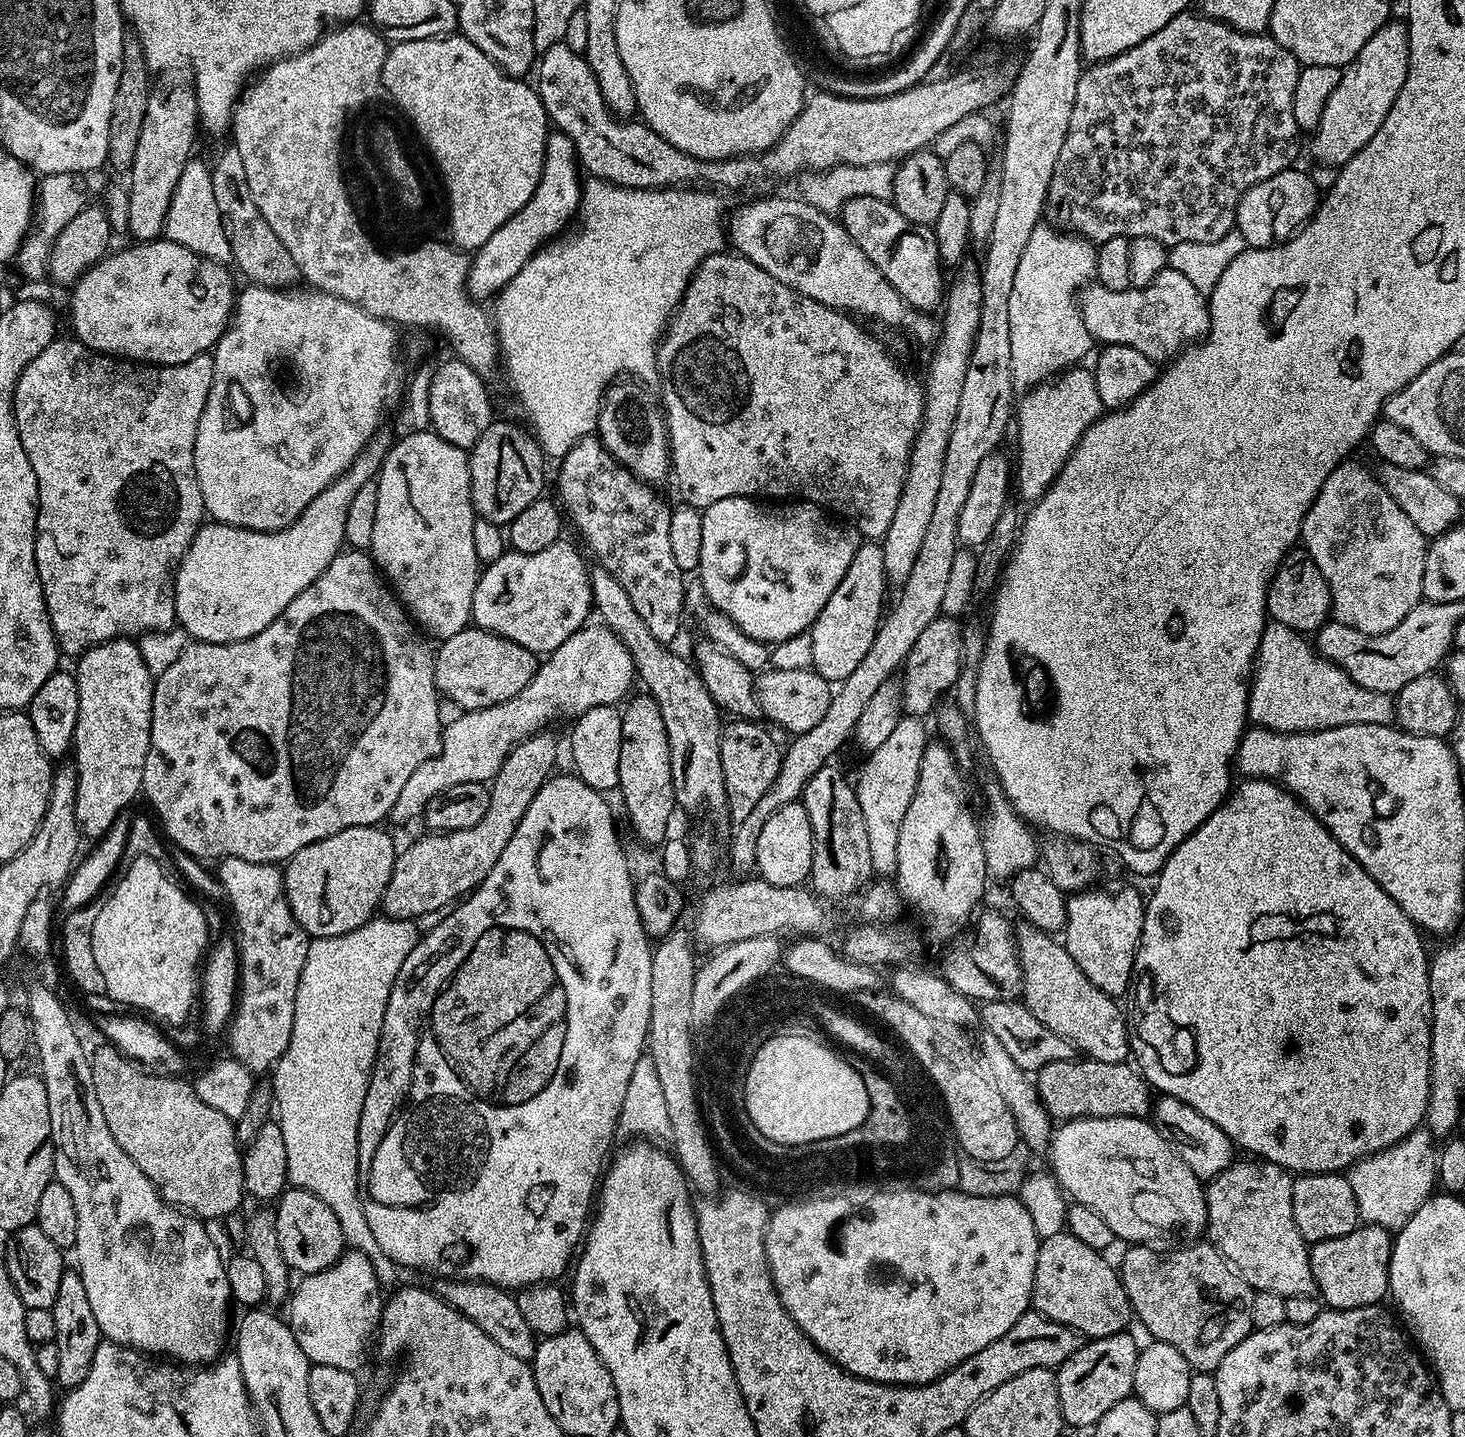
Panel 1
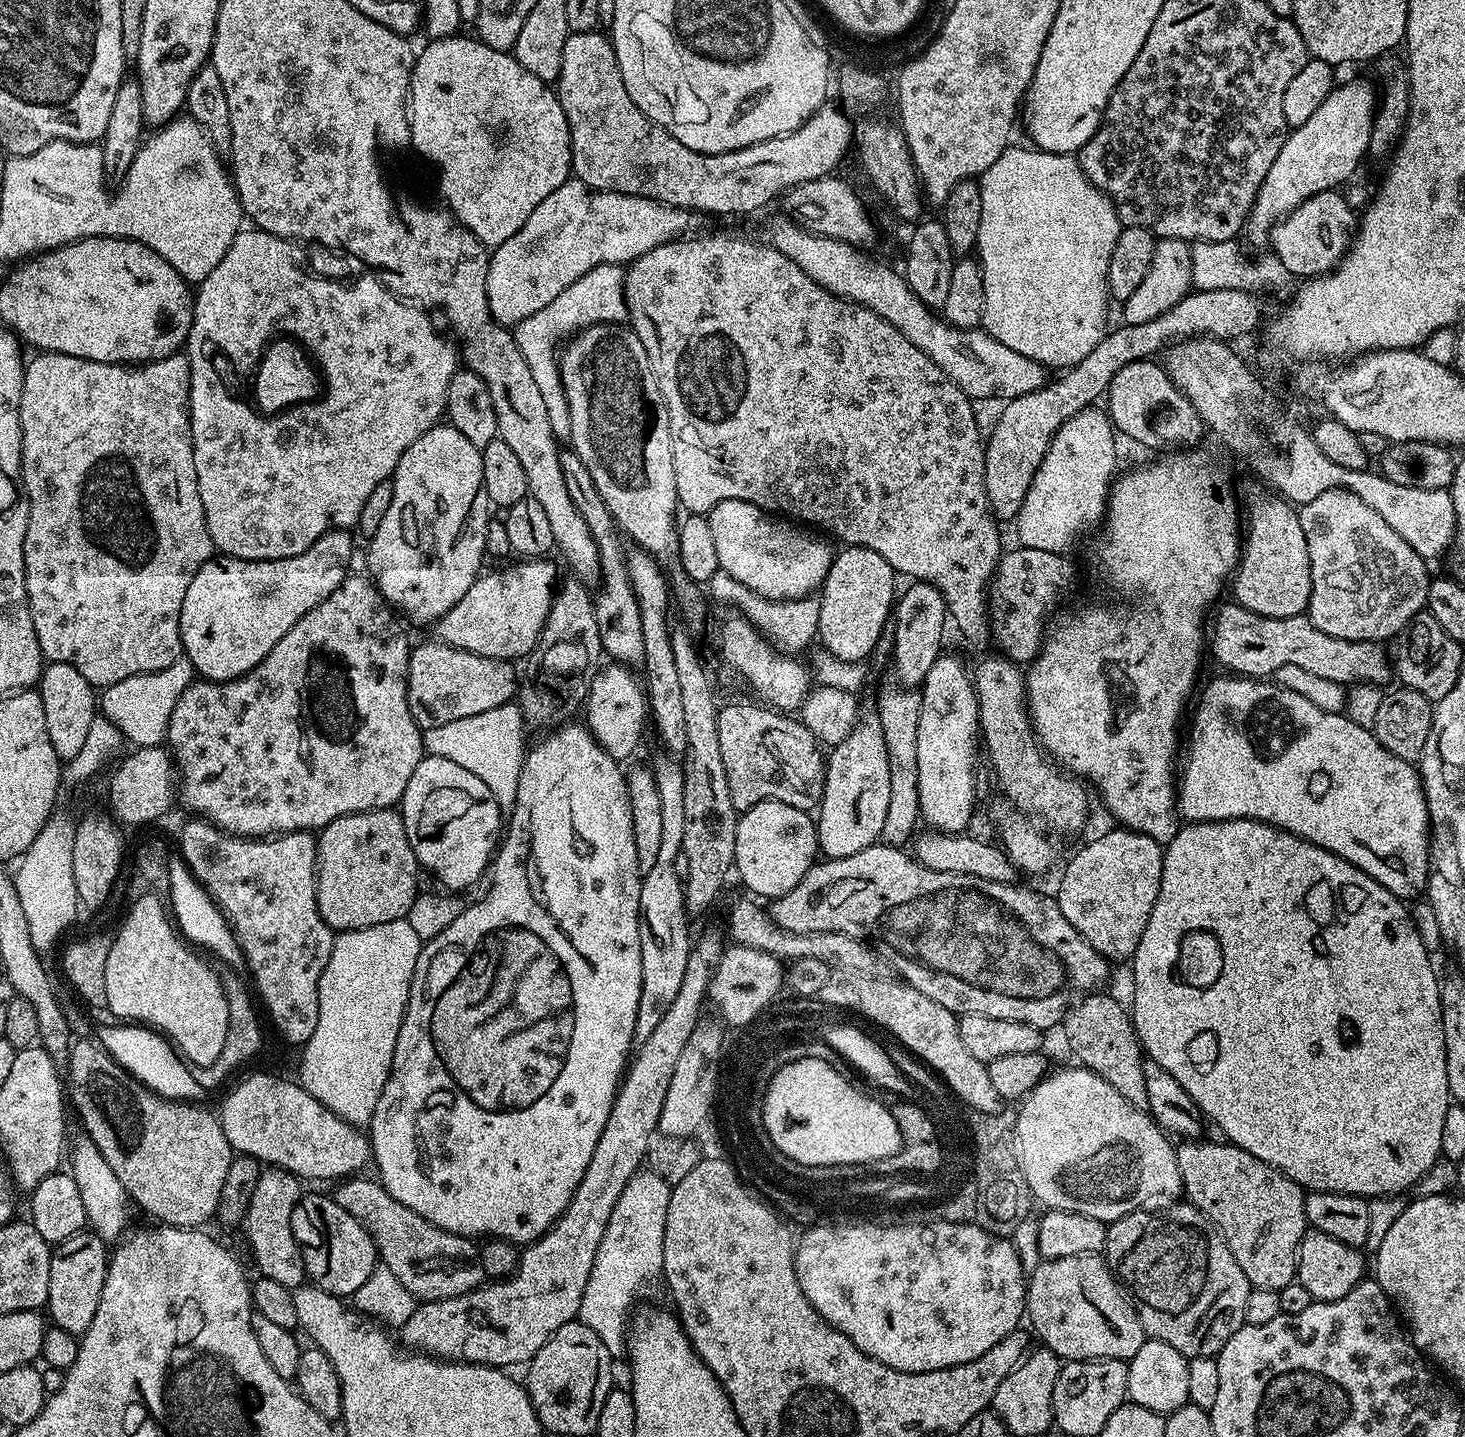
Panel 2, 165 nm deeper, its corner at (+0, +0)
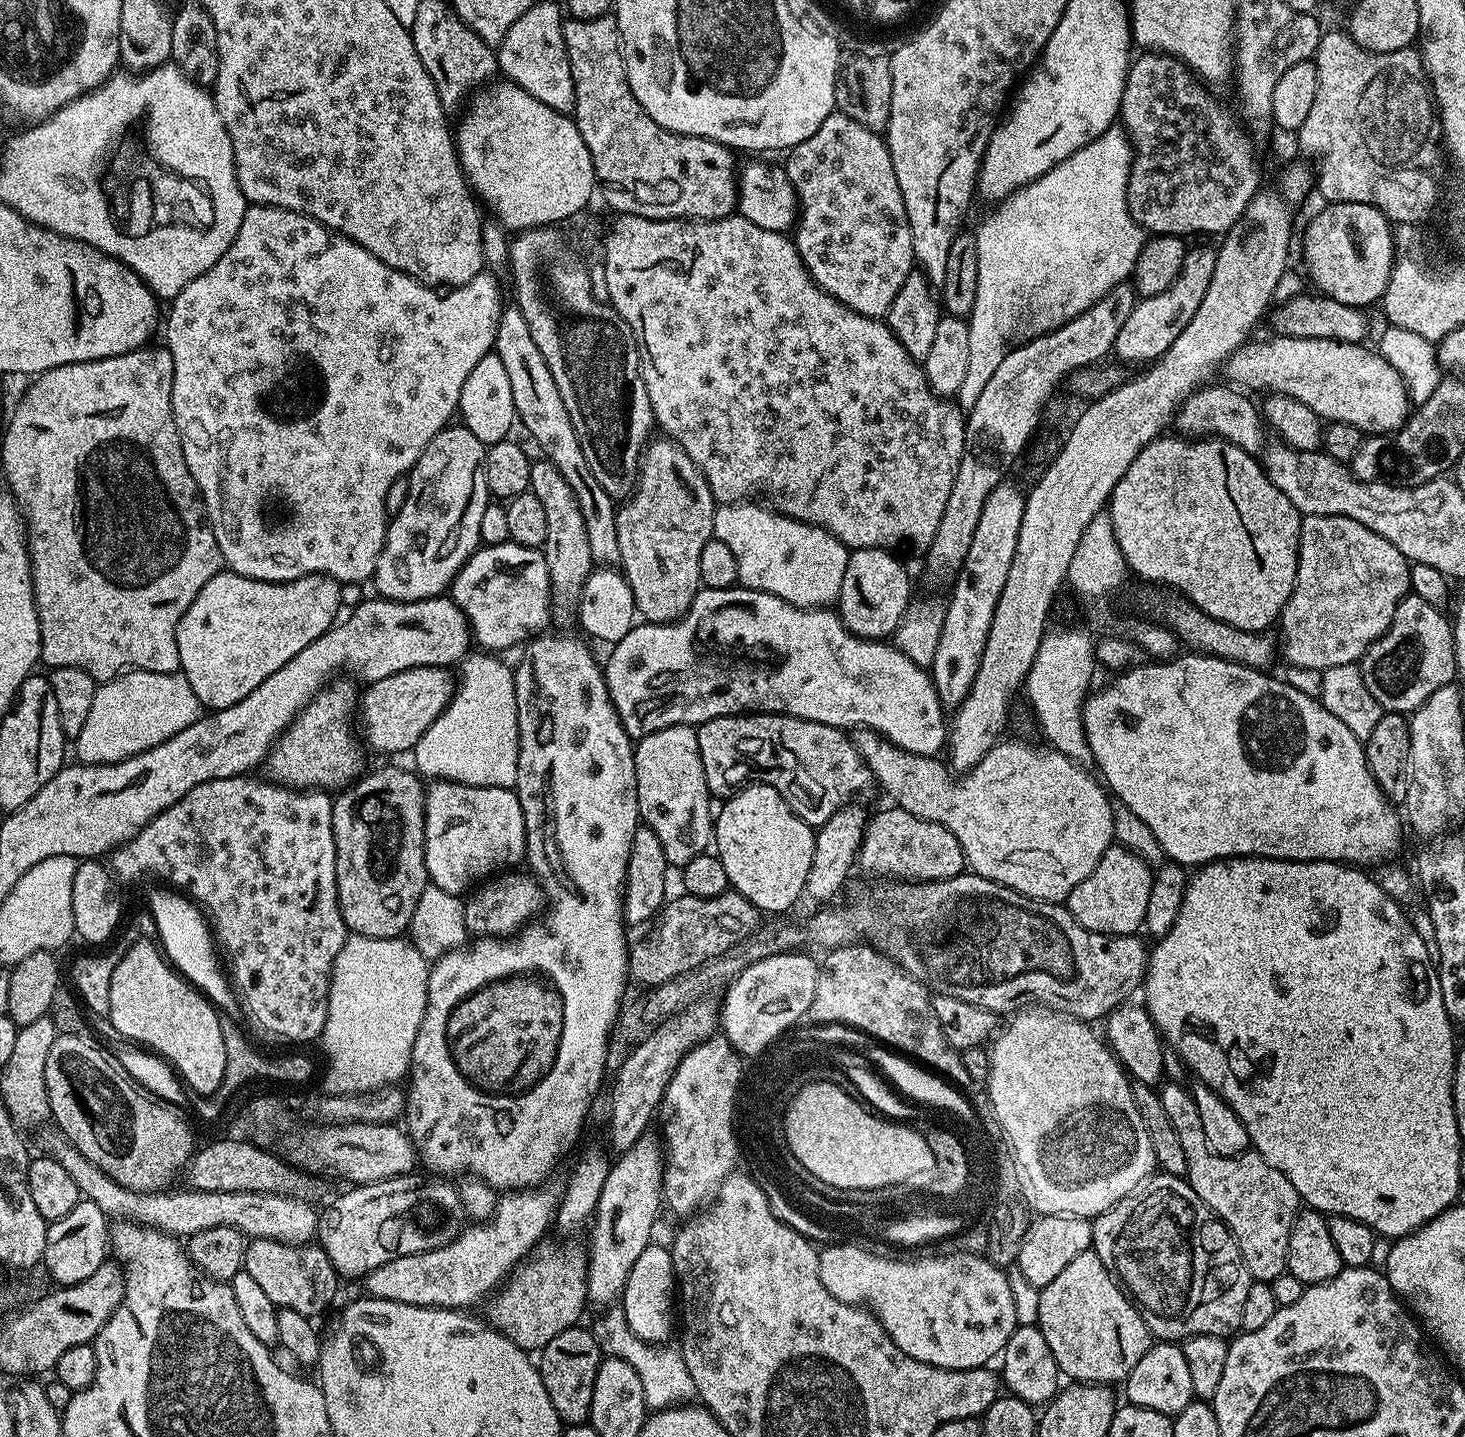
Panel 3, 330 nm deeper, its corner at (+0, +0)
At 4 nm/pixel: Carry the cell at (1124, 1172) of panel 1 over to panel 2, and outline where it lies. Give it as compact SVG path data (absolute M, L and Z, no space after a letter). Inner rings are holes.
M1083 1066L1064 1068L1061 1072L1045 1075L1044 1079L1023 1097L1017 1115L1021 1120L1018 1130L1020 1165L1026 1184L1045 1209L1086 1214L1111 1222L1131 1212L1144 1210L1147 1204L1163 1196L1179 1197L1182 1181L1173 1141L1163 1128L1143 1108L1136 1108L1110 1082Z

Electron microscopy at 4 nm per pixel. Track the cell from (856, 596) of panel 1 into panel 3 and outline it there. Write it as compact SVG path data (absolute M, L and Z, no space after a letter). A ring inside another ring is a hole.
M857 548L846 562L846 578L842 578L838 615L854 635L864 640L883 641L891 637L913 599L908 572L892 556L895 555L887 548Z

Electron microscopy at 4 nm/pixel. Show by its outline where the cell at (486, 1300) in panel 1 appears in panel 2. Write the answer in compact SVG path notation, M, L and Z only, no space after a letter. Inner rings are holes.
M348 1178L337 1183L335 1185L336 1192L334 1191L335 1202L338 1206L342 1206L342 1210L346 1210L346 1214L354 1217L370 1234L376 1247L379 1263L385 1264L398 1277L398 1282L402 1282L402 1286L406 1286L406 1290L410 1290L410 1294L416 1296L417 1301L454 1298L464 1292L473 1292L485 1283L486 1277L480 1265L477 1245L469 1237L447 1232L426 1222L426 1218L414 1214L414 1210L410 1210L410 1206L402 1206L402 1202L398 1202L398 1198L391 1196L379 1179L360 1179Z

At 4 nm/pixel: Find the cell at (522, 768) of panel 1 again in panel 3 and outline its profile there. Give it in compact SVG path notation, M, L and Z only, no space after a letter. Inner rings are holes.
M537 459L530 470L530 490L542 502L546 509L546 542L542 549L546 567L549 570L549 580L552 583L551 603L568 612L577 607L578 597L581 595L584 583L594 569L594 561L590 554L589 535L586 534L586 522L582 520L582 510L578 508L578 498L574 498L574 490L570 488L570 482L558 472L549 460Z

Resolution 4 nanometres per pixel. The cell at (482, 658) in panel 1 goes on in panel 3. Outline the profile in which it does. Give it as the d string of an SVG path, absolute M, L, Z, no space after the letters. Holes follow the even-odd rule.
M418 666L390 674L390 678L373 680L358 700L358 716L364 719L362 736L367 747L376 752L408 752L415 749L418 738L448 708L458 684L448 668Z

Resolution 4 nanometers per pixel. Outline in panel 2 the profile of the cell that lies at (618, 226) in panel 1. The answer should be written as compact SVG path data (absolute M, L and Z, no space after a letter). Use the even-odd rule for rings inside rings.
M603 264L578 278L574 286L566 286L550 306L542 306L538 314L530 314L521 324L515 325L514 335L534 382L538 382L538 391L546 402L550 414L550 426L557 441L564 442L571 437L570 410L566 402L564 388L560 385L560 362L558 349L562 342L592 324L619 324L628 320L628 301L624 298L625 269L618 264Z

